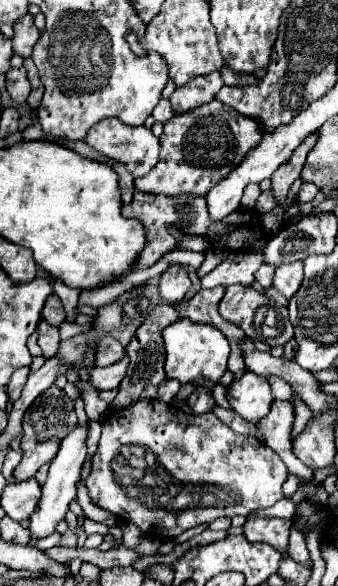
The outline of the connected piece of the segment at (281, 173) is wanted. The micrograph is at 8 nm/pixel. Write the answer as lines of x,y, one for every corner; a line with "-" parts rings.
317,134
307,136
307,138
299,144
299,148
295,148
293,156
291,156
287,162
283,162
283,164
275,170
275,174
271,176
271,180
273,180
271,190
275,192
275,196
279,196
279,204
283,204
283,200
285,200
291,184
301,176
305,158
307,158
307,154
311,152
311,148
317,144
317,138
319,138

